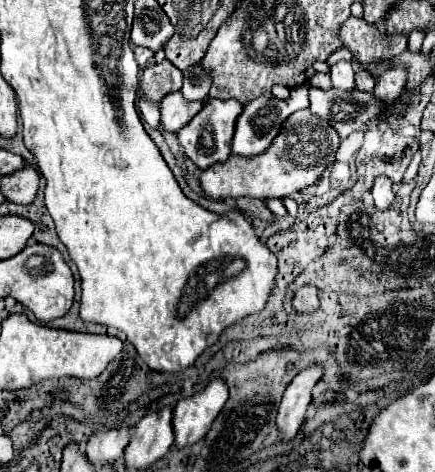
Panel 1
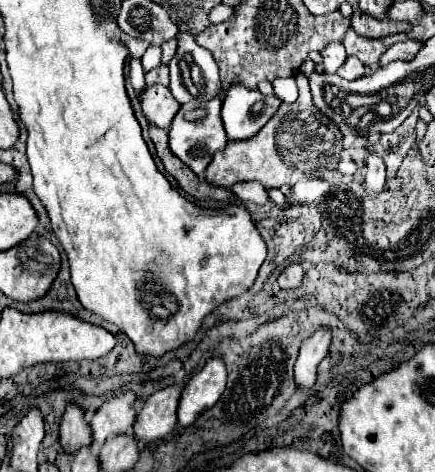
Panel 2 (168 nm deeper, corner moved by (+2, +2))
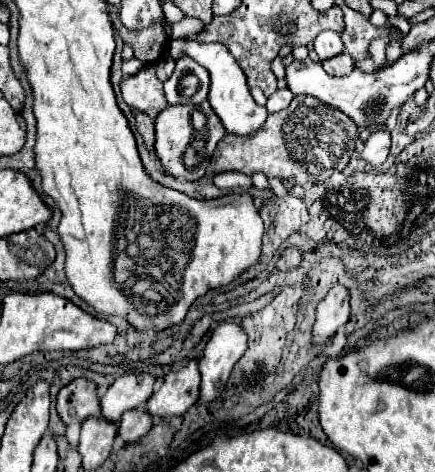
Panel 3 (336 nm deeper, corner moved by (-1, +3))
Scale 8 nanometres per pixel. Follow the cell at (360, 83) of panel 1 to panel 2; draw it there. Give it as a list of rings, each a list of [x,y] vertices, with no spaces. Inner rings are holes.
[[[348,57],[346,63],[338,69],[338,75],[348,79],[348,81],[354,81],[356,77],[362,77],[364,75],[364,65],[358,57]]]

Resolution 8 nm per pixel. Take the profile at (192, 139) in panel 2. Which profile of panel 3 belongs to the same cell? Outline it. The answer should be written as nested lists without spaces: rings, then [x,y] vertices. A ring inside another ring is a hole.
[[[201,102],[197,106],[167,106],[159,116],[155,118],[155,154],[161,164],[161,172],[165,176],[177,178],[177,180],[189,180],[195,182],[205,176],[209,160],[213,156],[213,150],[217,142],[223,138],[225,128],[221,120],[211,110],[209,102]],[[191,108],[197,108],[205,116],[205,124],[201,128],[195,128],[191,122]]]

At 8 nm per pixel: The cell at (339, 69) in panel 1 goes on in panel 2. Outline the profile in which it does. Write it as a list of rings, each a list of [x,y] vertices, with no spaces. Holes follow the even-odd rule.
[[[332,43],[322,51],[322,59],[324,59],[324,71],[326,73],[336,73],[336,69],[340,67],[340,63],[346,61],[346,51],[342,43]]]

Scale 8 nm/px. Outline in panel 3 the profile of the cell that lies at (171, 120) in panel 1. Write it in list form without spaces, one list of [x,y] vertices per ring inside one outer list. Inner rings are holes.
[[[143,66],[137,74],[121,80],[123,100],[133,108],[141,110],[147,116],[157,116],[163,108],[167,108],[167,100],[163,96],[163,84],[155,76],[155,68]]]

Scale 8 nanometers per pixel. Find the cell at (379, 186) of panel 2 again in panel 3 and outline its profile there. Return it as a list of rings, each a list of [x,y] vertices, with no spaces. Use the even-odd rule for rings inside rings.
[[[381,128],[381,130],[375,130],[367,140],[365,140],[365,148],[363,148],[363,158],[373,164],[375,168],[381,166],[389,154],[389,146],[391,146],[391,134],[389,130]]]

